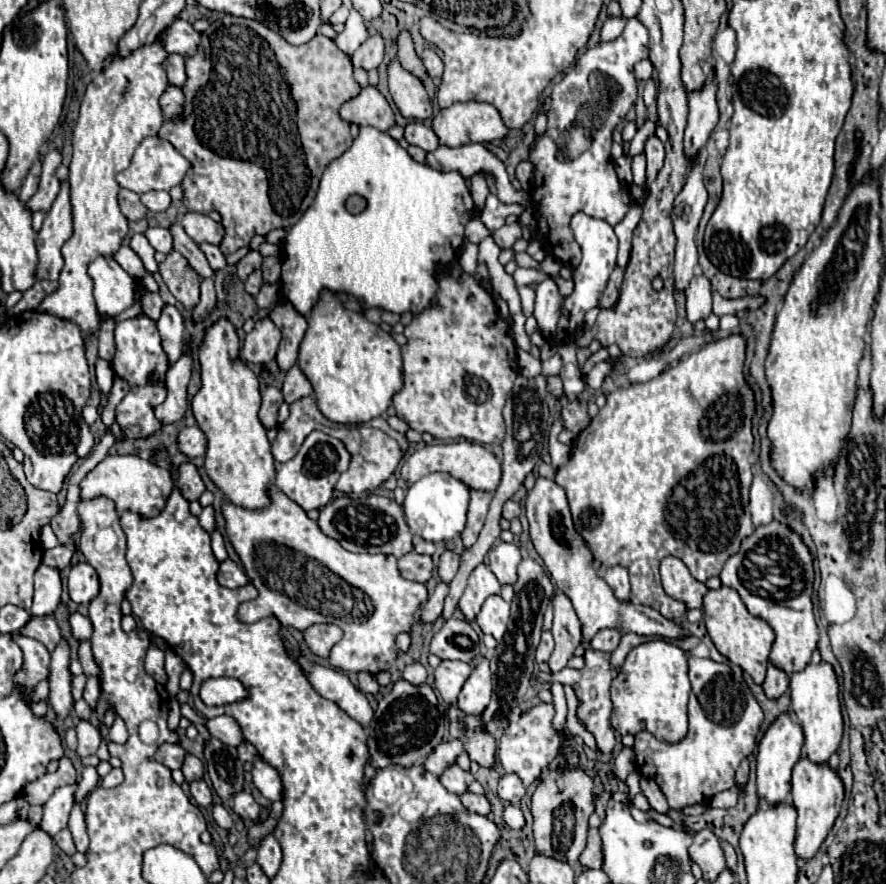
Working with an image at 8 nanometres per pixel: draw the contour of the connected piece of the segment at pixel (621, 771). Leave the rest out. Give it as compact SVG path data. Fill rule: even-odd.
M623 748L621 754L615 758L615 776L617 776L617 780L625 782L627 776L629 776L629 772L635 770L633 758L635 756L633 756L633 750L631 748Z

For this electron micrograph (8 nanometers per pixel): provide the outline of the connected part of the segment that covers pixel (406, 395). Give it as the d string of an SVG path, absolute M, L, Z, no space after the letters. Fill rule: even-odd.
M463 272L461 278L447 274L439 282L437 304L415 316L411 324L405 326L405 336L407 344L401 348L403 390L393 398L397 416L413 430L421 434L429 432L439 440L467 438L481 444L503 442L505 420L501 412L519 368L511 326L505 318L499 316L493 296L471 274Z

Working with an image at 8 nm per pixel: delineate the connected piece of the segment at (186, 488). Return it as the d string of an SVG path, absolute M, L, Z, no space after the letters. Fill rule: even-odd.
M183 464L179 468L179 478L177 478L177 488L179 492L183 494L183 498L187 502L193 502L193 500L199 500L199 496L205 492L205 486L203 486L203 480L197 472L197 468L193 464Z

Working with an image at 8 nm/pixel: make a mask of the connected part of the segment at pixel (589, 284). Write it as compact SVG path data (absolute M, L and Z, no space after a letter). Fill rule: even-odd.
M579 212L579 214L573 216L571 228L573 228L573 234L575 234L581 250L583 250L583 260L581 260L581 264L573 272L575 290L563 302L563 316L559 318L559 326L557 326L557 332L553 334L553 342L561 342L561 334L563 336L565 334L575 334L575 330L579 328L579 324L583 320L583 314L589 308L595 308L597 306L597 300L601 298L601 294L605 290L605 284L609 280L609 274L615 268L615 256L617 256L617 238L615 238L613 228L607 222L589 218L583 212Z

